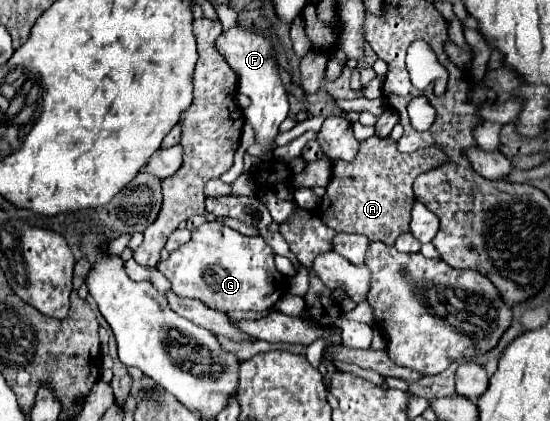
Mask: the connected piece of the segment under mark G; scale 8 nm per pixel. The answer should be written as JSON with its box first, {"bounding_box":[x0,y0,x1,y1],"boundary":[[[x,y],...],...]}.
{"bounding_box":[159,220,289,310],"boundary":[[[215,220],[195,228],[187,244],[159,262],[159,270],[171,282],[171,290],[177,296],[197,298],[213,310],[267,310],[273,308],[289,288],[287,278],[275,268],[273,256],[273,248],[265,244],[261,236],[243,236],[221,220]]]}

